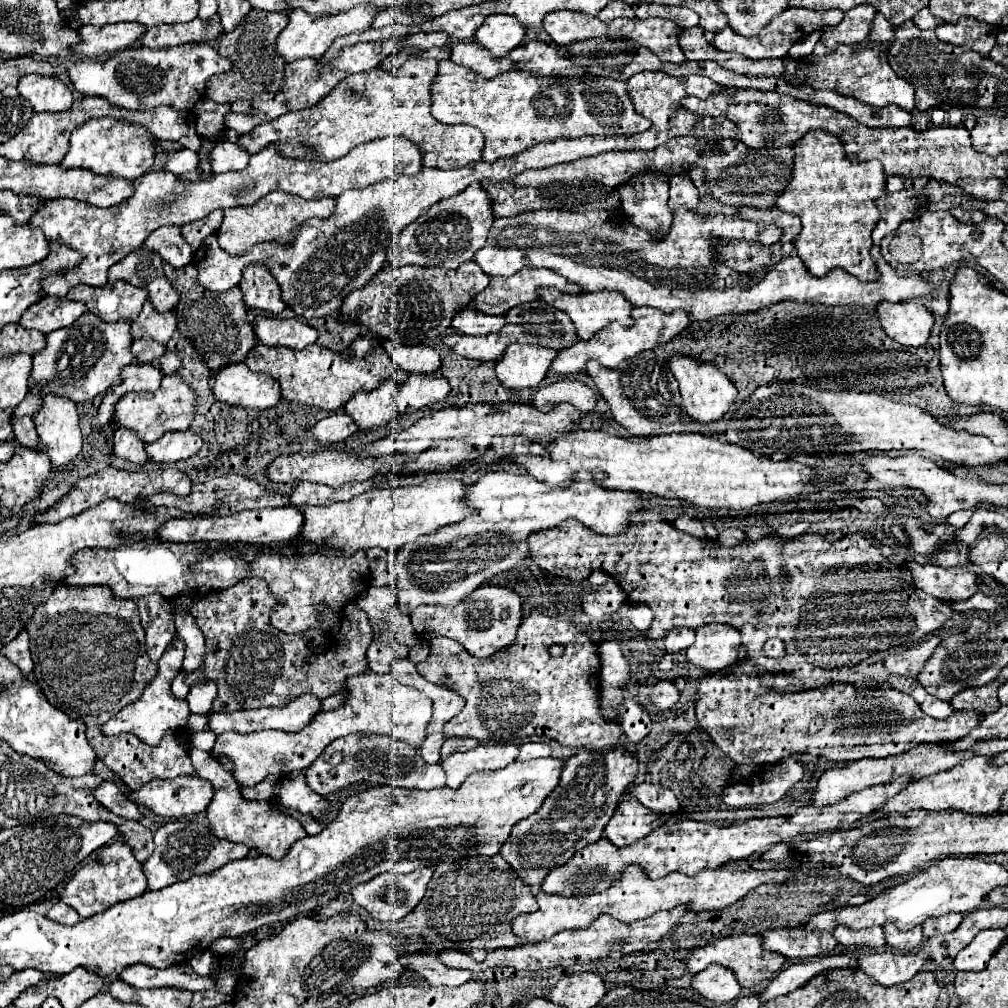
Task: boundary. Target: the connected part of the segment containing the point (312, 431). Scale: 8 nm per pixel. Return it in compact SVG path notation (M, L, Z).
M334 412L332 416L322 418L314 426L310 426L308 434L318 444L334 444L334 442L344 442L356 430L358 428L354 426L352 418L346 412Z

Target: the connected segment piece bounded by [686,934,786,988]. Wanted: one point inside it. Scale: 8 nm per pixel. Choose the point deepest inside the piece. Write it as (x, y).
(744, 954)

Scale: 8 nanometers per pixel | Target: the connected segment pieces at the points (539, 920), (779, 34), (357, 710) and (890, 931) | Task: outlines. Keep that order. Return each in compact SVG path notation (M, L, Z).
M630 864L630 868L622 870L622 876L618 880L614 880L614 884L604 890L604 892L594 892L594 894L582 894L582 896L550 896L546 892L538 892L536 894L536 902L538 902L538 910L530 912L530 914L520 914L512 920L512 930L514 934L522 936L526 942L542 942L548 940L550 936L554 936L556 932L562 930L570 930L570 928L586 928L590 926L600 914L610 914L620 922L634 922L640 918L648 918L660 910L672 910L678 904L688 904L690 910L702 912L702 910L710 910L710 908L724 908L730 906L732 902L744 898L750 890L758 888L758 884L764 882L782 882L786 878L790 878L794 874L794 870L748 870L748 872L740 872L740 870L704 870L698 872L696 878L684 876L684 874L670 874L658 880L650 880L646 876L646 872L642 872L638 868L638 864Z
M788 8L786 12L782 12L780 16L776 16L766 28L762 28L762 32L758 36L746 38L746 36L738 36L732 28L724 28L716 34L714 38L714 46L722 52L738 52L746 58L752 60L760 60L760 58L782 58L788 54L790 46L804 38L804 36L818 30L820 26L834 26L842 20L842 10L830 10L830 12L810 12L808 8Z
M374 672L350 676L346 680L346 690L350 692L350 698L344 706L332 712L318 712L310 720L302 732L280 732L280 730L264 730L254 734L236 734L236 732L224 732L218 736L212 756L228 758L234 764L234 778L238 786L252 788L258 782L270 778L284 780L294 770L302 770L310 766L318 754L324 752L324 748L334 742L336 738L350 736L350 734L364 734L364 736L390 736L392 740L400 740L404 744L410 744L412 748L420 748L422 740L428 736L428 724L432 716L432 702L426 694L400 684L394 680L392 674L378 676Z
M886 924L884 934L886 934L886 942L892 948L898 948L902 952L916 948L922 942L922 926L916 926L914 930L908 930L908 932L900 932L894 924Z

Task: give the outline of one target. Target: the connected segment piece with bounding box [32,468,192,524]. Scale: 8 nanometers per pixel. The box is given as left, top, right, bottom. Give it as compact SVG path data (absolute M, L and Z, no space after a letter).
M106 468L102 470L100 474L94 474L94 476L88 476L88 478L82 478L76 488L72 492L68 492L58 504L54 504L46 514L40 514L40 516L34 516L34 524L42 524L42 522L60 522L68 516L76 516L108 498L116 498L120 502L136 502L136 500L142 500L142 498L148 498L156 492L162 492L162 490L170 490L178 496L186 496L190 494L190 480L186 478L184 472L176 470L176 468L168 468L168 470L156 470L156 472L148 472L148 474L142 474L142 472L126 472L126 470L116 470L116 468Z

